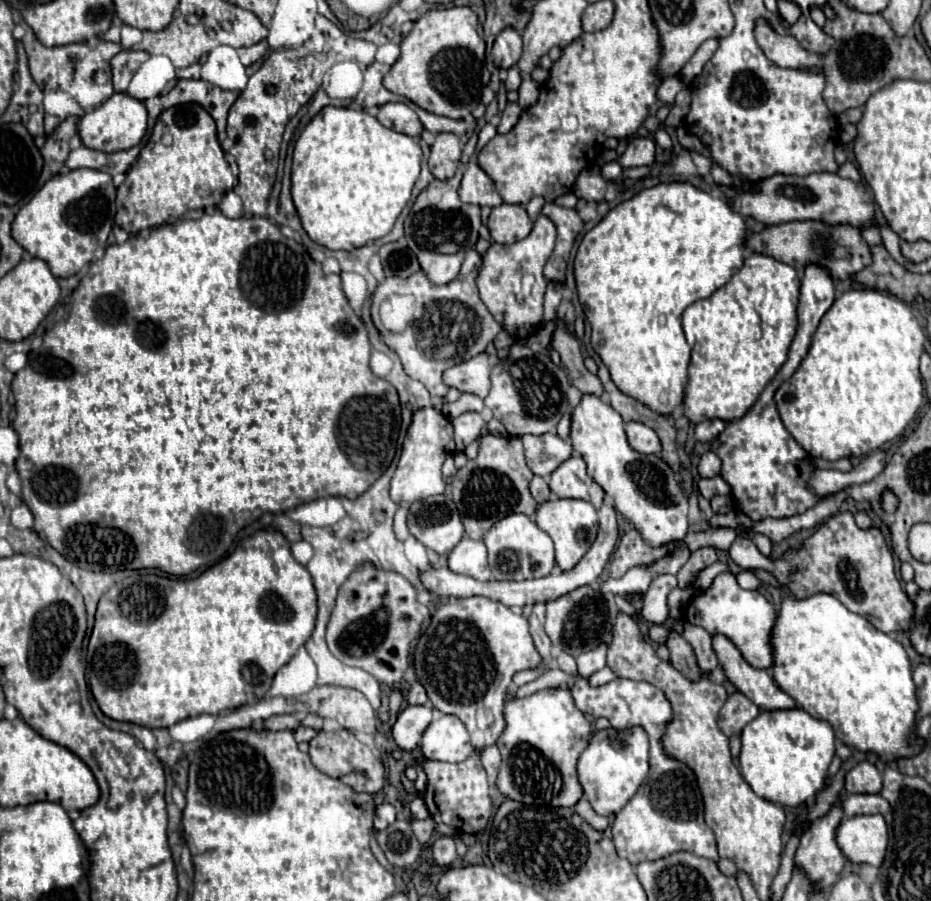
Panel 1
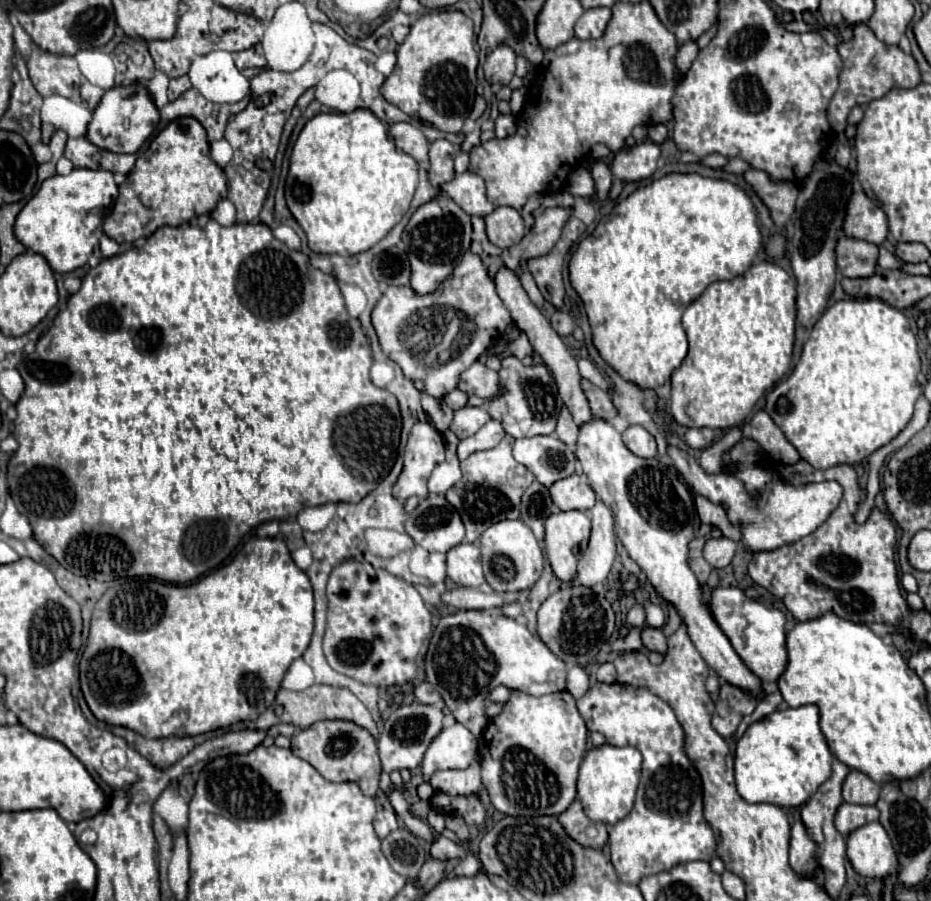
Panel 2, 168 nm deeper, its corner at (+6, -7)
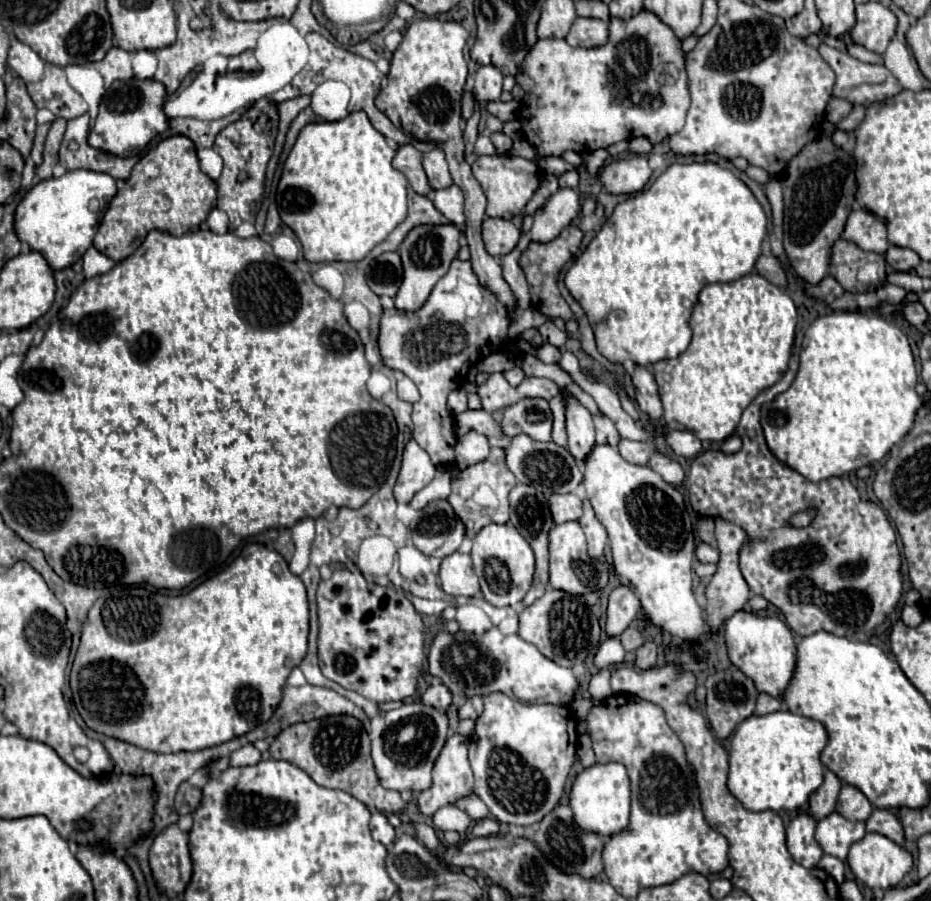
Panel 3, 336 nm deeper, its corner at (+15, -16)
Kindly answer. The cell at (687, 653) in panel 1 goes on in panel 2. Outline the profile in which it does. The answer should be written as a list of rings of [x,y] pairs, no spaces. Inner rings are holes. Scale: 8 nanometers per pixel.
[[[644,627],[644,629],[642,629],[642,643],[644,643],[644,647],[648,647],[650,651],[658,651],[660,655],[666,655],[666,651],[668,651],[666,635],[662,633],[662,629]]]

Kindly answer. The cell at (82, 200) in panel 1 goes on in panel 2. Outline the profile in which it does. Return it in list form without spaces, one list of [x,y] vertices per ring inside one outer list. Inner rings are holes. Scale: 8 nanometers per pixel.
[[[74,169],[70,175],[54,175],[42,183],[40,191],[18,213],[14,237],[26,249],[42,255],[58,275],[82,269],[104,235],[104,213],[116,197],[118,187],[110,171]]]

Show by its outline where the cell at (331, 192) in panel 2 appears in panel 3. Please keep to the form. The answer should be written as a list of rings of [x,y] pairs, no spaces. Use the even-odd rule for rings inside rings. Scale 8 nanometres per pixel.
[[[363,110],[351,112],[345,120],[307,124],[285,160],[277,186],[281,220],[299,236],[307,262],[357,262],[383,242],[407,216],[407,178],[393,168],[395,148],[373,128]]]

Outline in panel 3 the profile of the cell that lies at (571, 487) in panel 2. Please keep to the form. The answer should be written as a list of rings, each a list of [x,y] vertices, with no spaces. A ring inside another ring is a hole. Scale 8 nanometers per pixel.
[[[553,494],[549,498],[551,514],[555,524],[563,524],[569,520],[579,520],[581,518],[581,498],[575,494]]]

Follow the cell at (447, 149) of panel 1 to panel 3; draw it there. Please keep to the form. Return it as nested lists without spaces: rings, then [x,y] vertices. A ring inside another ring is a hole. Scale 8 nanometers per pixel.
[[[433,148],[431,152],[427,152],[423,156],[423,168],[427,172],[427,178],[429,178],[429,184],[433,190],[449,188],[449,184],[453,184],[453,180],[449,176],[445,154],[441,152],[441,148]]]

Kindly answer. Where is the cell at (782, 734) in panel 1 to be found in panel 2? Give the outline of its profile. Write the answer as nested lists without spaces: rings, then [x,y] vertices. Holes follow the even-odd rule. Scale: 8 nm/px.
[[[804,705],[798,709],[774,711],[752,723],[736,743],[734,771],[736,787],[748,803],[772,803],[778,807],[798,807],[830,777],[832,753],[818,725],[818,707]]]

